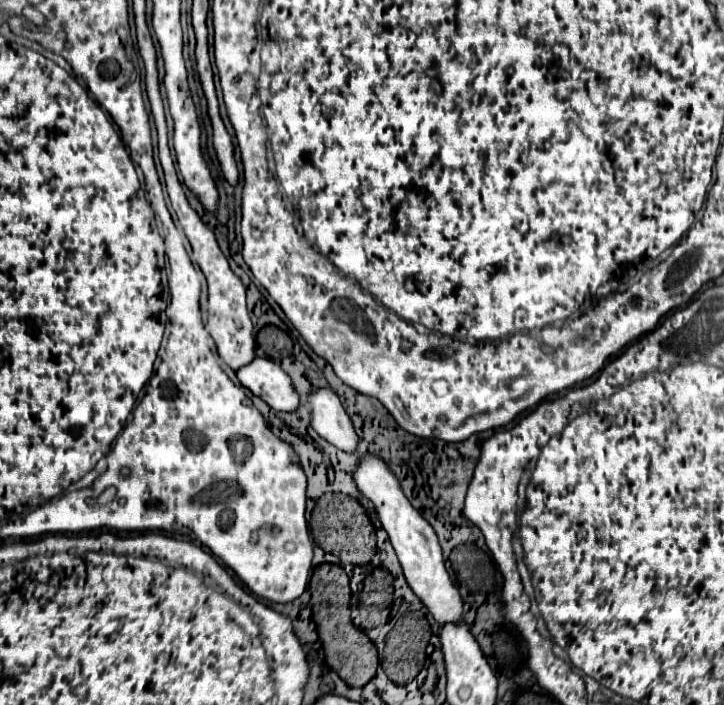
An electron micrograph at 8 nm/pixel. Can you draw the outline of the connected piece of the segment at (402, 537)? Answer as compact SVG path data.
M366 455L354 473L354 481L356 481L360 493L372 501L376 515L380 517L382 527L386 529L386 533L392 541L392 547L398 555L406 583L410 585L414 595L422 601L422 605L430 611L430 615L436 619L438 625L464 621L464 601L460 597L458 587L454 587L454 583L446 571L438 537L436 537L432 525L404 497L400 483L394 477L394 473L388 469L388 465L380 457Z

